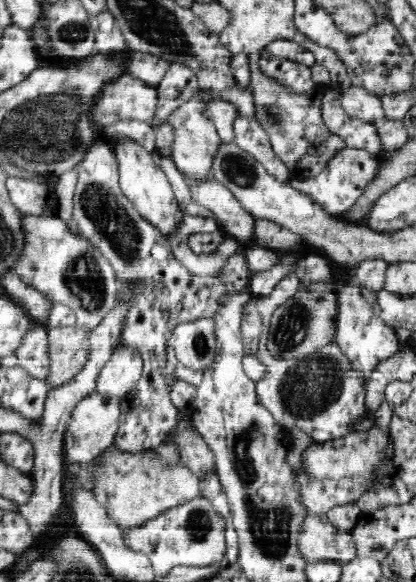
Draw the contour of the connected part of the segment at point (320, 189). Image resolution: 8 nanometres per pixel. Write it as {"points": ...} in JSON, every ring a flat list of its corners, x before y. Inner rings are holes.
{"points":[[345,147,333,159,329,160,326,169,314,178,291,180,291,185,310,196,331,215,343,215,363,193,367,184,376,176,382,159,368,151]]}

